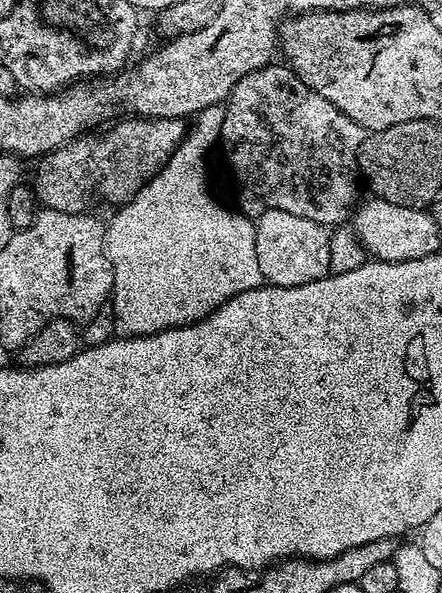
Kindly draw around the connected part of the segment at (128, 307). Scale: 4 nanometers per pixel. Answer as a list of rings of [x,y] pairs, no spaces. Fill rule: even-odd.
[[[224,105],[206,107],[197,113],[164,167],[137,191],[134,199],[113,212],[116,214],[112,222],[107,222],[106,244],[114,275],[110,298],[112,323],[121,338],[145,337],[183,325],[194,325],[231,297],[259,289],[264,281],[255,251],[255,224],[235,208],[219,205],[208,190],[204,156],[212,148],[217,148],[223,118]]]

